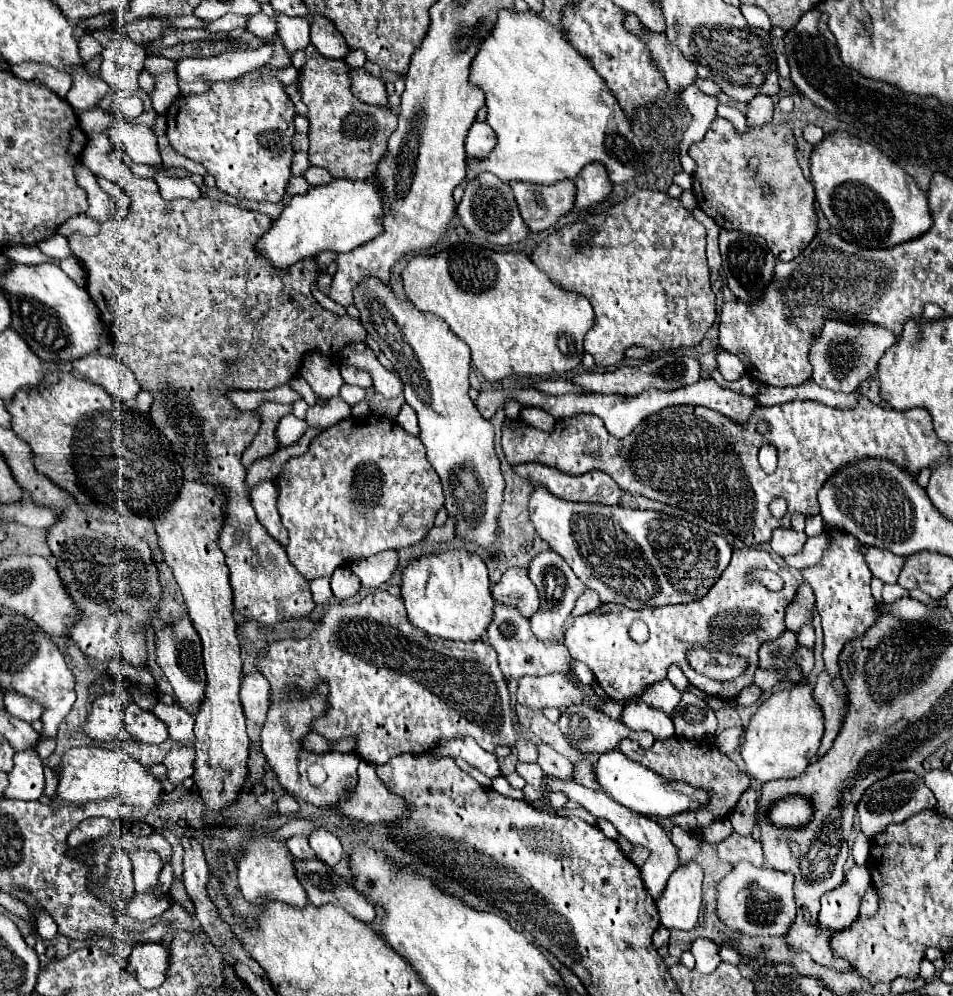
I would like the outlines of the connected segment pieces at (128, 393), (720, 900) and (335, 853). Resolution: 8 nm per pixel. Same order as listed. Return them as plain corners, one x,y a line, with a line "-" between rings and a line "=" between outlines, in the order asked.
87,354
73,362
73,366
87,376
91,382
103,386
115,400
127,402
135,398
141,390
133,372
115,356
97,356
=
739,862
717,886
717,914
729,928
749,936
787,934
795,920
793,882
791,872
755,868
749,862
=
325,828
313,830
313,834
309,836
309,846
315,850
315,858
327,864
329,868
337,866
339,860
343,858
343,848
339,838

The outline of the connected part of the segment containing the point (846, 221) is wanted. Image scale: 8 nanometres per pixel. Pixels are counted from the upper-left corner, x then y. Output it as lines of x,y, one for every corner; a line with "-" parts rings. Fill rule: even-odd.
825,136
811,154
811,184
815,188
815,200
819,202
825,218
831,224
831,232
847,242
863,248
887,248
901,242
915,240
931,226
931,214
925,194
917,188
915,180
899,168
889,156
877,150
873,144
863,142
857,136

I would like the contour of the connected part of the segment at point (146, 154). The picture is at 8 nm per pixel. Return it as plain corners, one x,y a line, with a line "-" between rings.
125,124
123,146
133,162
155,166
155,168
161,166
161,154
157,150
157,136
151,128
143,124

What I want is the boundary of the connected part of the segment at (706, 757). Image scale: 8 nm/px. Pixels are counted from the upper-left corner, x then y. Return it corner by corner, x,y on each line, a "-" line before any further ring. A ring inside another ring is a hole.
677,736
669,738
669,740
657,740
653,744
653,748
645,750
641,748
637,742
631,742
631,740
625,740
625,744
621,744
619,748
627,758
643,764
645,768
669,778
669,780
683,780
683,782
689,782
693,786
701,786
701,788
707,788
713,792
713,804
709,804
709,808
703,808
701,812
689,812
685,814
683,818
675,818
673,820
659,820
659,824
671,832
673,826
681,826
683,830
695,830
695,828
705,828
709,826
711,822
715,822
717,818
725,816
729,810
735,808
739,796
749,788
749,776
745,776
745,772
739,772
737,764
733,760
729,760
725,754
719,752
717,746
709,746
709,742
703,742
703,740
681,740

